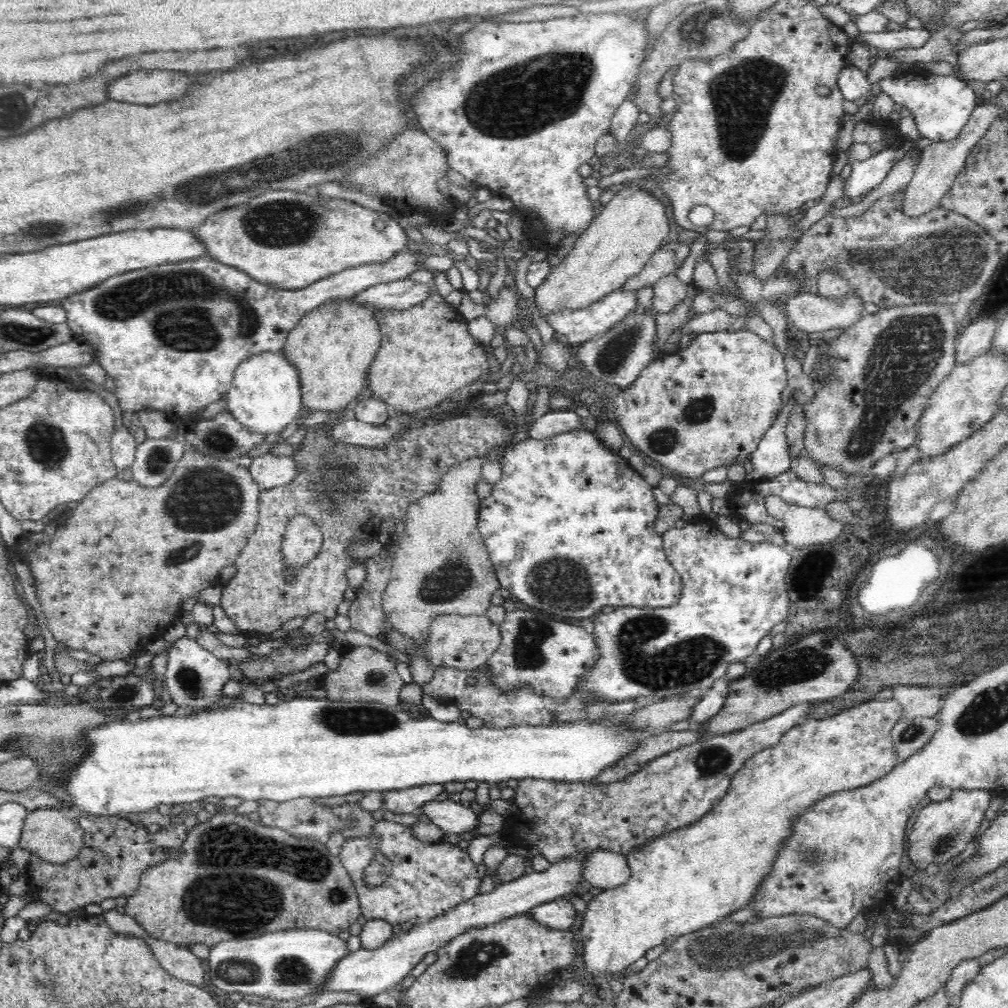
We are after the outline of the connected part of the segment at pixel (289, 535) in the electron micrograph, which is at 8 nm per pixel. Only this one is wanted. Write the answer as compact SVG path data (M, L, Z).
M298 514L288 521L282 538L283 580L290 584L321 552L323 535L317 520Z

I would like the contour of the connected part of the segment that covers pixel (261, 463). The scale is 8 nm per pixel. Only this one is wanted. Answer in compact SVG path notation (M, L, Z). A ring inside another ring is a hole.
M272 453L254 457L249 466L249 473L261 489L272 489L289 484L300 472L302 468L296 457L275 456Z

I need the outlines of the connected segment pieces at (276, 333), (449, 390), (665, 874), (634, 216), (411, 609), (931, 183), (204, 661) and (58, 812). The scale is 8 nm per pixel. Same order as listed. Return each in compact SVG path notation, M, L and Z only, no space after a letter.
M400 249L395 256L376 262L376 264L360 264L354 268L347 268L342 272L320 279L318 282L314 282L314 284L299 290L282 290L267 287L266 284L259 283L258 280L252 279L250 275L238 270L236 267L228 267L226 264L204 256L192 260L182 260L177 263L158 264L153 267L146 267L110 277L94 288L66 297L60 302L60 306L67 312L65 323L72 331L73 339L84 344L91 344L95 348L94 361L98 362L107 372L110 389L117 397L119 406L121 406L121 410L126 417L133 412L157 410L178 414L184 422L190 422L192 418L196 418L195 424L198 424L200 420L205 420L198 415L198 410L206 408L206 406L213 404L217 400L224 399L224 394L232 384L234 372L238 365L243 360L246 360L247 357L254 356L256 352L282 350L289 332L298 324L299 320L302 320L303 316L306 316L306 313L314 310L314 308L318 308L319 305L326 304L328 300L335 300L336 297L354 297L358 293L376 286L376 284L405 279L415 270L422 269L416 268L416 262L418 262L418 258L416 258L414 252L401 252Z
M430 294L429 298L422 303L415 304L413 307L407 309L381 309L376 312L376 319L378 326L381 328L381 347L376 353L375 359L370 363L368 376L368 388L372 390L372 397L380 399L382 402L393 406L401 410L403 413L411 414L417 410L436 409L436 406L440 405L444 400L452 397L457 393L459 388L464 388L472 384L474 380L478 380L480 376L488 374L488 359L485 353L484 347L472 337L470 331L468 331L468 321L460 315L458 310L454 310L454 307L446 306L442 297L438 294Z
M892 699L888 700L869 700L865 703L859 704L856 707L852 707L835 715L822 719L810 719L808 718L802 724L790 728L784 735L781 736L780 743L774 748L762 750L762 752L752 756L750 759L746 759L745 763L737 770L736 776L732 780L730 792L724 796L708 814L702 816L698 822L682 829L670 832L666 836L660 836L650 842L650 844L644 844L642 848L634 850L632 854L626 855L628 866L631 870L631 875L627 877L627 880L622 884L616 886L616 888L605 889L600 894L594 895L592 900L587 904L588 908L583 912L582 924L580 924L580 936L584 951L582 951L582 968L584 968L585 980L586 977L590 980L594 980L602 975L616 975L620 976L624 974L624 970L631 964L635 963L638 958L645 956L646 952L651 948L658 945L667 945L669 939L672 936L683 935L706 925L715 925L724 921L726 917L730 916L736 910L746 906L752 902L754 893L759 889L762 881L767 874L772 870L772 863L781 849L785 838L791 831L792 823L796 817L799 817L809 806L812 806L814 802L818 802L820 799L828 798L830 795L836 795L842 790L854 790L854 788L862 788L874 780L882 778L885 774L888 774L901 760L901 757L897 755L896 745L893 744L892 730L893 726L903 716L902 705Z
M624 188L624 190L616 192L602 212L590 222L590 226L579 236L574 248L559 265L552 268L552 272L544 279L544 284L540 284L536 288L534 302L540 316L543 318L544 313L554 309L586 308L587 305L594 304L603 296L619 290L622 284L642 270L653 252L662 244L668 230L670 230L668 216L664 212L662 202L658 202L648 192L638 190L638 188Z
M476 457L453 466L441 480L441 486L432 494L413 503L404 521L404 536L394 555L394 568L390 582L383 592L381 603L385 616L393 629L406 637L426 638L434 616L458 614L460 616L485 615L492 594L500 589L495 569L489 558L486 543L478 529L478 511L481 500L476 496L476 485L481 481L481 468L489 457Z
M990 96L978 101L974 107L966 126L960 134L950 142L936 142L921 150L921 159L917 164L911 181L906 187L906 196L903 198L902 210L906 216L916 217L930 212L930 209L940 205L941 198L951 189L955 177L966 164L966 158L972 149L982 140L982 136L988 132L999 112L998 103L994 103Z
M182 636L168 644L162 638L147 644L145 651L155 656L160 656L162 652L166 654L167 667L164 679L169 692L167 700L179 706L178 713L189 715L230 703L230 699L222 695L221 691L224 684L231 678L229 663L204 649L196 639Z
M39 807L27 813L18 847L38 855L52 864L68 863L76 858L83 847L82 827L78 826L76 814L52 807Z

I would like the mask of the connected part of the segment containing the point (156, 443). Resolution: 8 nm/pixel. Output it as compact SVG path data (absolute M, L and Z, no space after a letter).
M148 439L137 444L130 468L139 487L157 489L172 476L187 445L170 439Z

